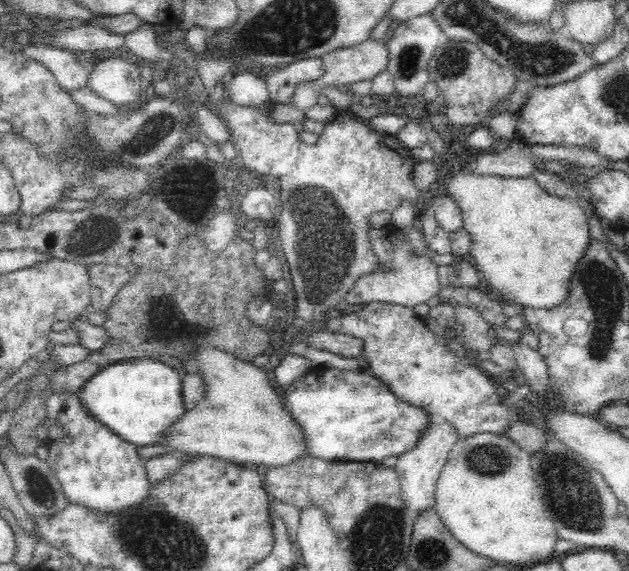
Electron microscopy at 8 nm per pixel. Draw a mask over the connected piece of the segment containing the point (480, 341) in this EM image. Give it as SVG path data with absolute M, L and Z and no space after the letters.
M458 305L455 307L456 319L463 324L461 341L472 355L478 352L490 352L497 341L491 328L475 308Z

